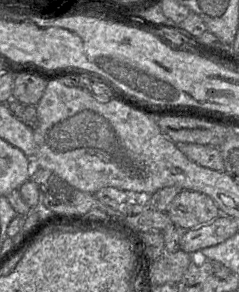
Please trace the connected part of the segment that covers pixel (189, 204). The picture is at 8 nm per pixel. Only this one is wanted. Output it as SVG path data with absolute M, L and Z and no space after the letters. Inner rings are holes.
M182 190L170 204L167 213L173 224L184 230L207 224L221 215L209 196L192 190Z

